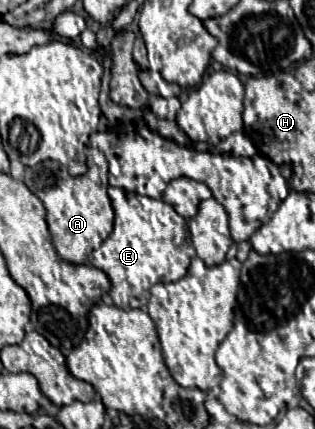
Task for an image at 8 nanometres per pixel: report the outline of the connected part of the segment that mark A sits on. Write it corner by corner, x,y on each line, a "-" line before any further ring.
89,149
88,170
84,175
71,177
67,169
57,161
43,161
25,169
23,183
35,193
47,211
47,225
51,241
61,259
69,263
85,263
103,239
113,231
113,207
109,203
108,162
99,149

